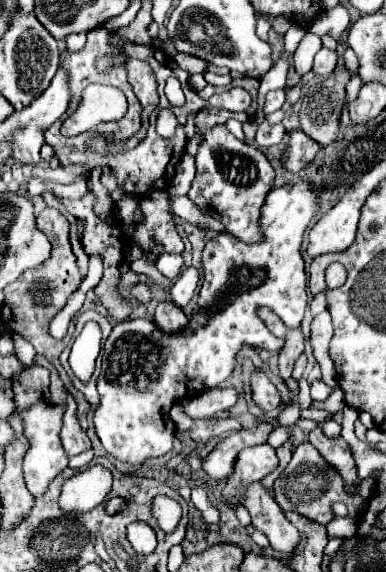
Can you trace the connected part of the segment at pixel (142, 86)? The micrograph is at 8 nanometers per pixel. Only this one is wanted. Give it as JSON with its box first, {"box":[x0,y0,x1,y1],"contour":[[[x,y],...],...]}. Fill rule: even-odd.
{"box":[126,60,158,148],"contour":[[[128,60],[126,62],[126,70],[128,70],[128,80],[134,88],[134,94],[138,96],[140,104],[142,104],[142,128],[140,134],[132,136],[126,142],[126,148],[134,148],[144,136],[146,136],[146,128],[148,128],[148,116],[158,108],[158,84],[156,84],[156,76],[152,72],[152,68],[142,62],[142,60]]]}

